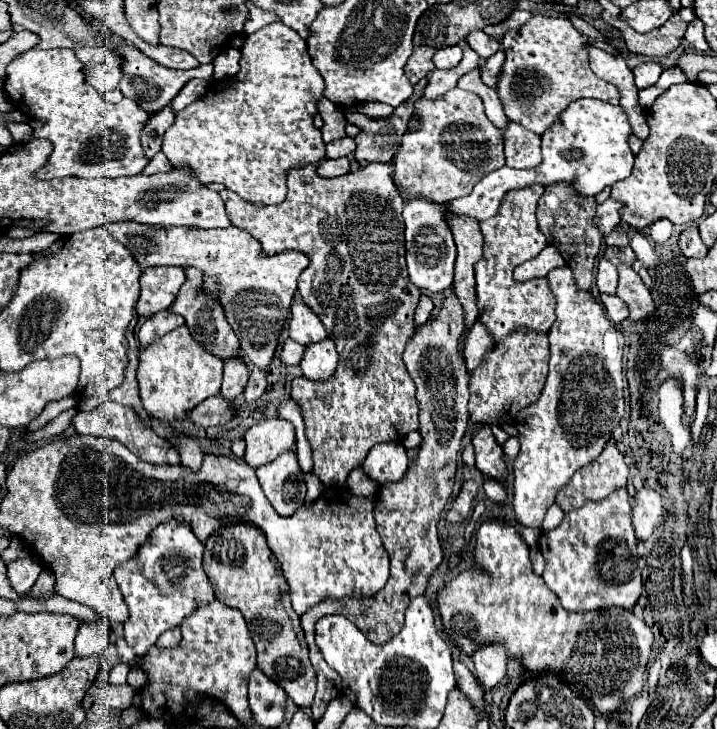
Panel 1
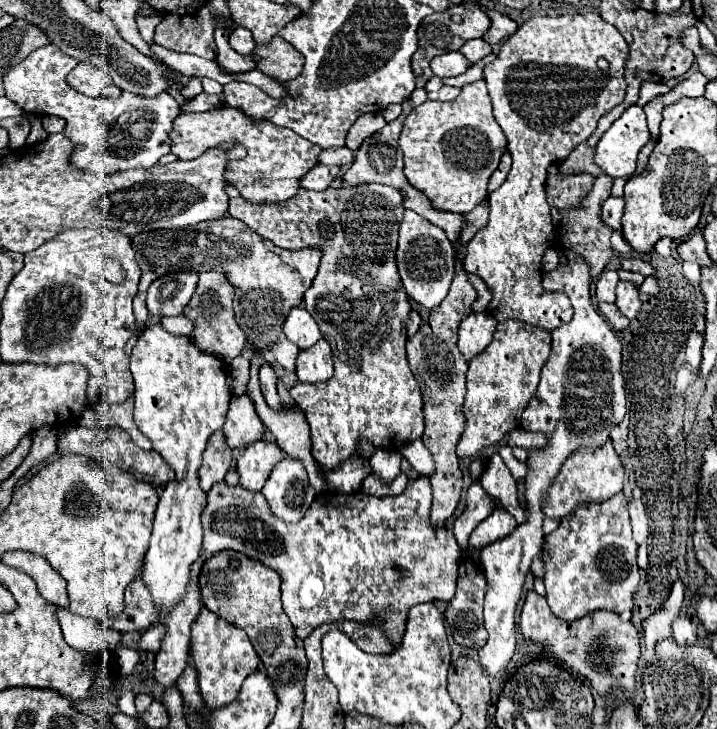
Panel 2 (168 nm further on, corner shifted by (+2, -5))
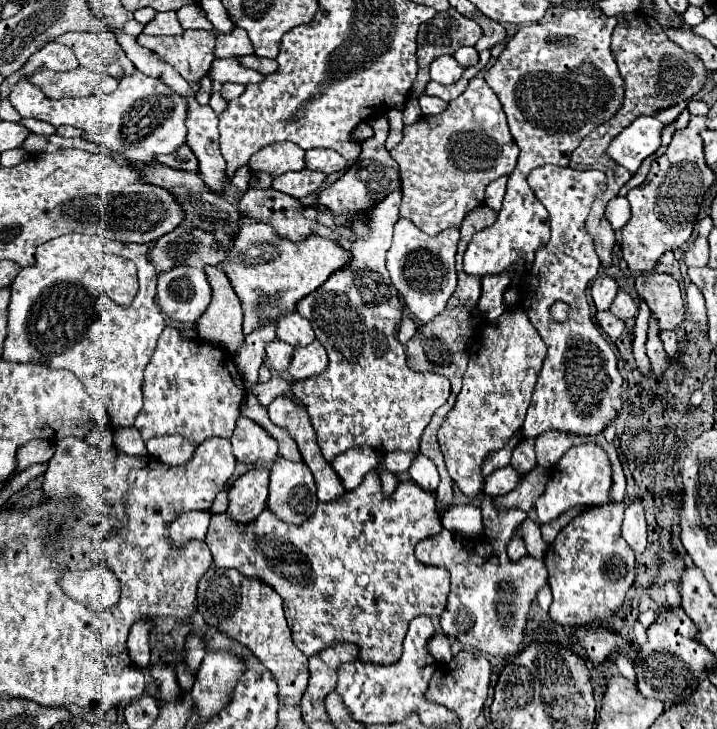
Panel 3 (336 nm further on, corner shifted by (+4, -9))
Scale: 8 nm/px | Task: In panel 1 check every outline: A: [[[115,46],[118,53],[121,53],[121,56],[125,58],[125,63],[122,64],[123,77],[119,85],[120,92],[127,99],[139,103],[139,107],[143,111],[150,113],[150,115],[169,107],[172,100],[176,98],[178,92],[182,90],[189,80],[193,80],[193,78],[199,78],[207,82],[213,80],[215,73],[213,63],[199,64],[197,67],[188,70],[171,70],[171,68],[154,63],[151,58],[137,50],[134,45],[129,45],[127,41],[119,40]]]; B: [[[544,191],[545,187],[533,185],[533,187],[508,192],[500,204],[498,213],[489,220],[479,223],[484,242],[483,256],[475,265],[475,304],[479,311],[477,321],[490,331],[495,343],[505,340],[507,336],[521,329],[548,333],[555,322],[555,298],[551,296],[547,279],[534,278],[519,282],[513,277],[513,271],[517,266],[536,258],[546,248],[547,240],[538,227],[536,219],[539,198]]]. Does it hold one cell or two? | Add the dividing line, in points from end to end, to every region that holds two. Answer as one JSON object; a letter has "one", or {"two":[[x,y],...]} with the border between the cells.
{"A":"one","B":"one"}

